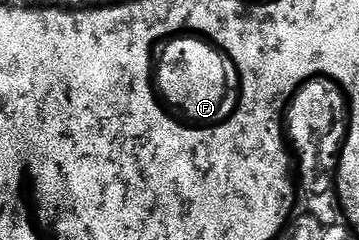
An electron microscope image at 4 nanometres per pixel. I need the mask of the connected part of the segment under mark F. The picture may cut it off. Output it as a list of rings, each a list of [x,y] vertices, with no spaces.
[[[165,40],[155,42],[152,50],[148,50],[148,90],[152,90],[152,103],[180,130],[220,130],[220,126],[228,126],[244,110],[244,70],[240,70],[240,62],[232,58],[232,52],[215,48],[192,50],[188,42],[191,41]]]

